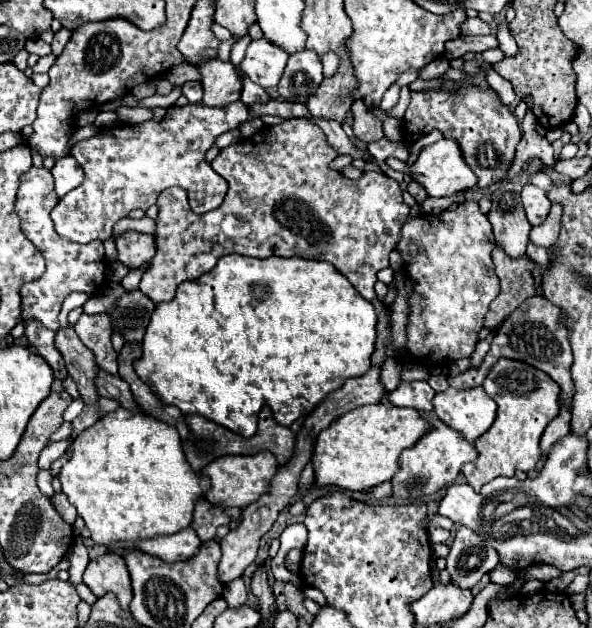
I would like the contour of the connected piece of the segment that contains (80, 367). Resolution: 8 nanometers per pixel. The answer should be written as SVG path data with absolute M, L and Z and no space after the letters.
M71 324L57 330L55 348L61 352L65 360L67 374L77 382L83 402L89 406L95 406L99 394L93 386L93 370L97 370L97 364L93 354L89 354L89 348L83 346L83 342L79 340Z

